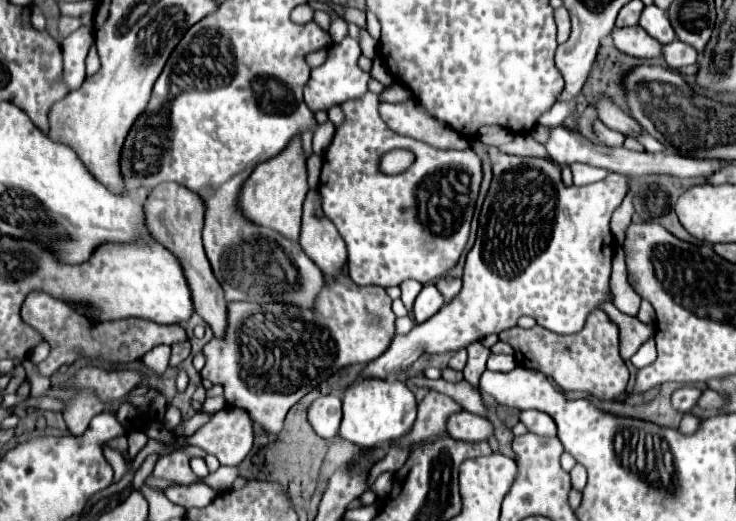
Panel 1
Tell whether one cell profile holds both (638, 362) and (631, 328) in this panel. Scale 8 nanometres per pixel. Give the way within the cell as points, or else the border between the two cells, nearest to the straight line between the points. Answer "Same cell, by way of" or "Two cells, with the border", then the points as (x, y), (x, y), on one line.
Two cells, with the border (630, 360), (637, 353), (637, 350), (639, 350), (639, 348), (641, 348), (641, 346), (645, 344), (647, 340), (650, 340), (652, 337), (654, 337)

